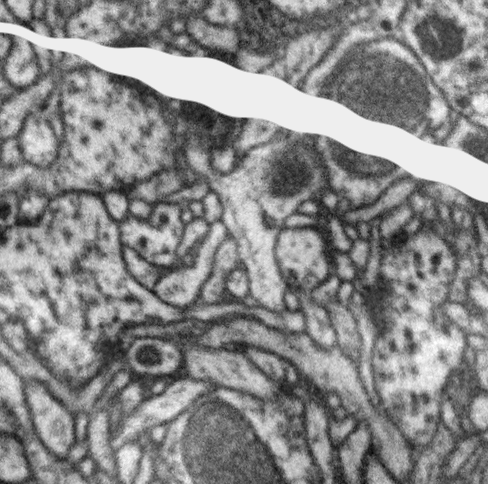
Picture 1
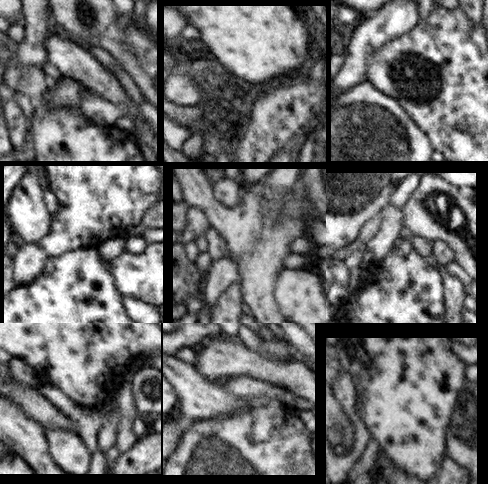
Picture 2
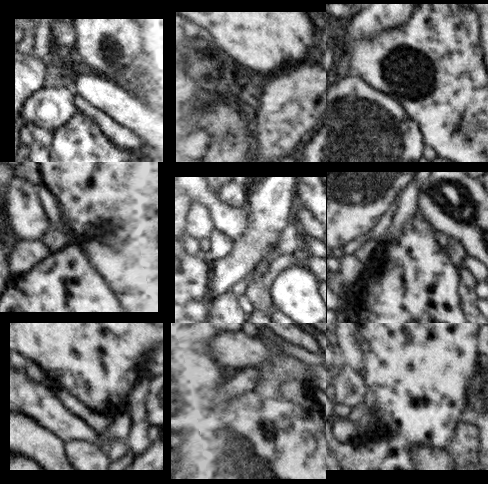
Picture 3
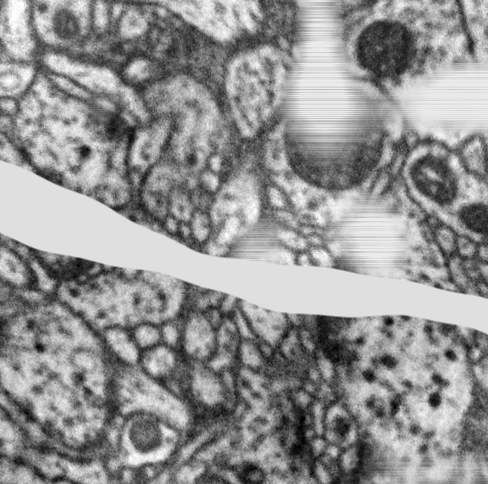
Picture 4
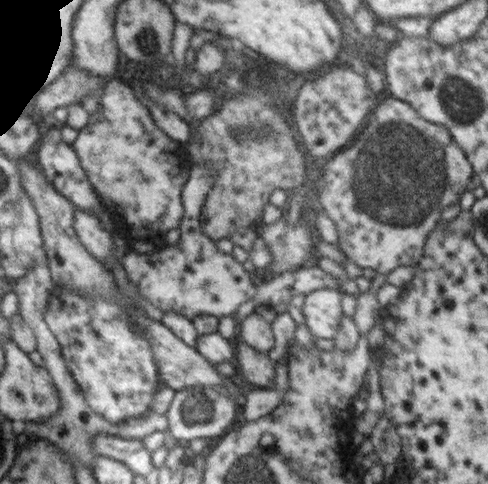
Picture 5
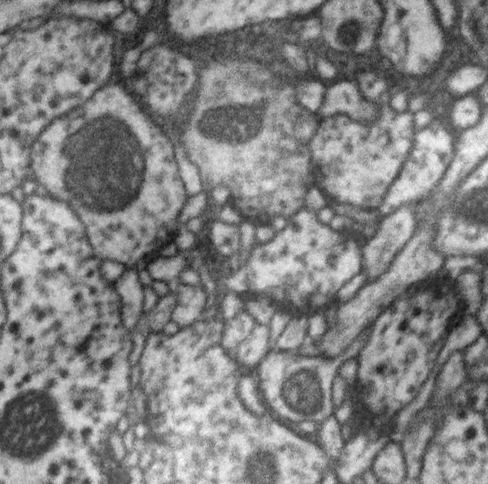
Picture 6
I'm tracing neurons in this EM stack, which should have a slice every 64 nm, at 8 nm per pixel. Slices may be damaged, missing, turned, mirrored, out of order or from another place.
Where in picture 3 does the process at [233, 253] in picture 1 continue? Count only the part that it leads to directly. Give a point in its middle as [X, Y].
[226, 318]

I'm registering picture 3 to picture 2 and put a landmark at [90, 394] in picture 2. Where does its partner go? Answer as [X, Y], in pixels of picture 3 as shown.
[103, 399]

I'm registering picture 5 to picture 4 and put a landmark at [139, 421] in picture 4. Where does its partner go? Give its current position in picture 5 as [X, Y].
[188, 397]

